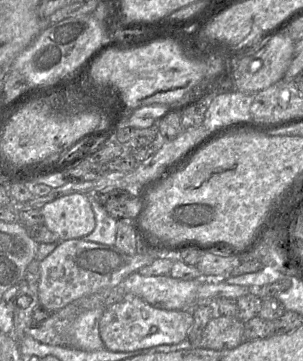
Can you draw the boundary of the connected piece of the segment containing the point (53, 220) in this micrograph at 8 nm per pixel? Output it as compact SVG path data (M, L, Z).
M71 193L55 198L41 208L44 224L60 240L83 238L96 224L90 199L83 193Z

